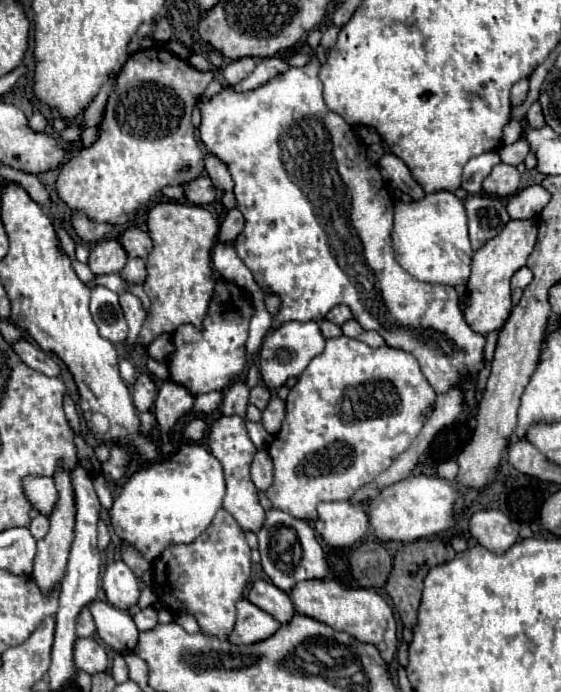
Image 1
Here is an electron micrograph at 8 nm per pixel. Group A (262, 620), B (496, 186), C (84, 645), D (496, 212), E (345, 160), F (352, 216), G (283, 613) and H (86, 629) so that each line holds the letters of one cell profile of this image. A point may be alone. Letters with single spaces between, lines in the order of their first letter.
A
B
C
D
E F
G
H

